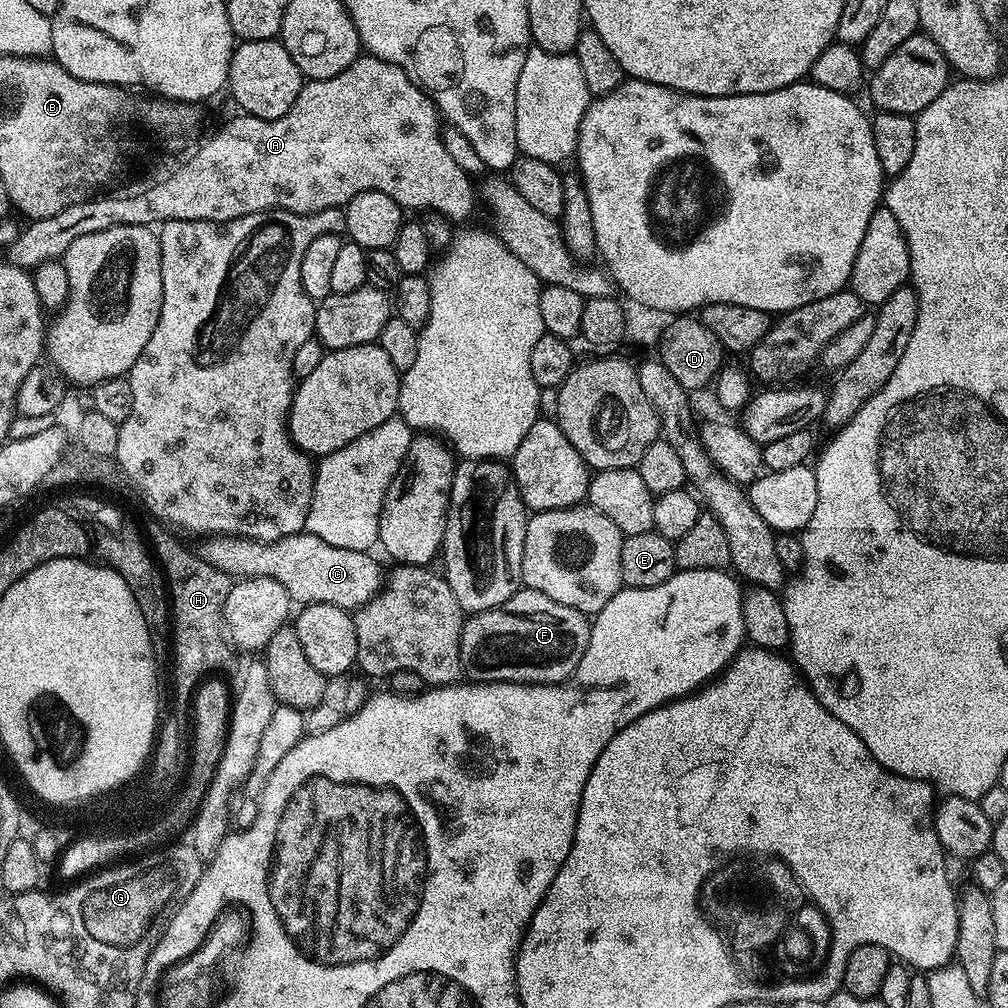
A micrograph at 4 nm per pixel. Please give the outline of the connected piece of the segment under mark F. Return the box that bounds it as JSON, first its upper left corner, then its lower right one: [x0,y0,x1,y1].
[460,587,592,684]

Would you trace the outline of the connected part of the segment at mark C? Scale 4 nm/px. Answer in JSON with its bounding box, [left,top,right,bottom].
[198,530,382,610]

